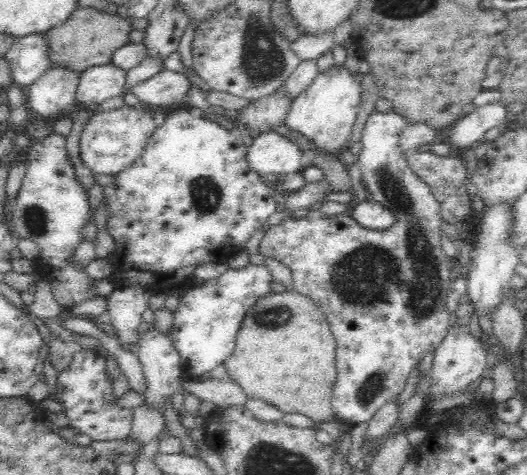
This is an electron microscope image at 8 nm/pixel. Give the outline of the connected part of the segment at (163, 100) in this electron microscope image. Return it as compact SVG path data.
M162 69L150 79L137 83L131 89L131 93L150 106L166 106L186 102L188 87L188 78L182 73Z

